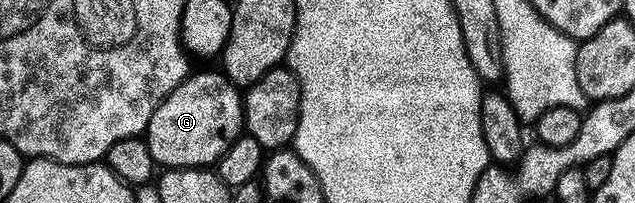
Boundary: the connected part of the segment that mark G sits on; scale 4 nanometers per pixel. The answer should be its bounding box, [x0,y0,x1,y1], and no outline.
[146,72,245,170]

